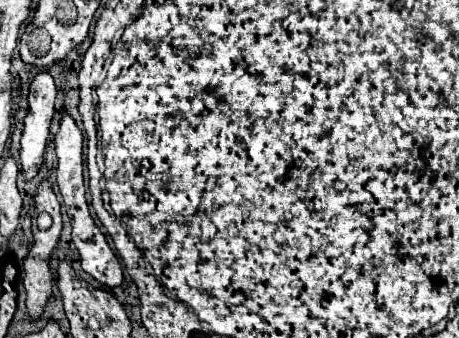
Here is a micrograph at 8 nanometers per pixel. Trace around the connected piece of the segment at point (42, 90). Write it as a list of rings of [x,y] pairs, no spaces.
[[[38,73],[30,85],[28,105],[30,111],[24,117],[24,131],[20,141],[20,171],[26,181],[32,181],[44,163],[44,149],[48,141],[50,123],[54,117],[56,85],[48,73]]]

